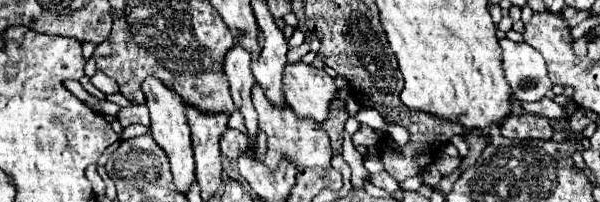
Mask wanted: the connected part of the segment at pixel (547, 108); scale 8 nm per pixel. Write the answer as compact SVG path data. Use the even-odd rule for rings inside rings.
M544 97L542 101L536 101L536 103L522 103L522 107L528 111L528 113L534 113L534 115L542 115L542 117L548 117L548 119L556 119L556 121L562 121L566 117L566 109L562 105L558 105L556 101Z

